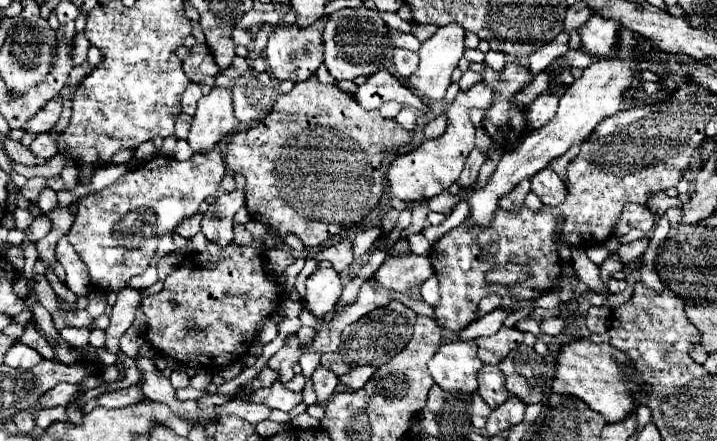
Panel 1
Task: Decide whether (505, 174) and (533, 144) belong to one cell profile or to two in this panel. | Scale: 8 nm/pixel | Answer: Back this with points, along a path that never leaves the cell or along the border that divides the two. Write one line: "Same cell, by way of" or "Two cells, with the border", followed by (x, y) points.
Same cell, by way of (520, 159)

